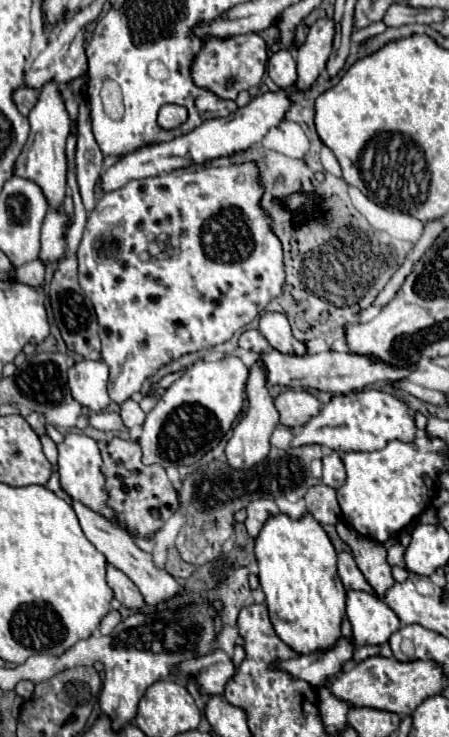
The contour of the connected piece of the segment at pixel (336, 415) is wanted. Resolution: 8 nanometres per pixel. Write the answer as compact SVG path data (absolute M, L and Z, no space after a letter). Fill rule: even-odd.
M359 390L343 396L333 396L321 414L317 414L313 420L309 420L295 432L291 446L321 444L337 452L367 452L381 450L391 440L409 442L413 440L413 436L417 436L417 428L409 408L403 402L381 390Z

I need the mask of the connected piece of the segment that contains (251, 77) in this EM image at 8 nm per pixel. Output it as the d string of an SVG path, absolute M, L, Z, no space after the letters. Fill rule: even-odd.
M259 34L229 36L223 40L209 40L195 54L191 76L195 86L213 92L221 100L235 100L241 90L251 92L261 84L267 66L267 46Z

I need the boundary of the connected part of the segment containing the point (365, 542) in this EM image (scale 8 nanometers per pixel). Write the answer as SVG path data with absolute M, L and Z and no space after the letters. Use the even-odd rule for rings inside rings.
M345 522L337 524L337 534L343 538L343 542L347 542L351 546L355 562L357 562L359 570L363 572L365 580L377 592L377 596L383 598L387 594L387 590L395 584L395 580L391 576L391 566L385 560L387 550L379 542L353 532L353 528L349 528L349 524L345 524Z

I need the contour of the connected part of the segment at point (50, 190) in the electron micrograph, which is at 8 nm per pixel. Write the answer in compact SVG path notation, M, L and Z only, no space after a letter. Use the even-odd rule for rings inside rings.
M49 82L41 88L39 100L29 114L29 124L31 124L31 134L29 134L29 140L27 140L21 156L17 158L15 174L19 178L35 182L41 188L49 208L61 212L63 200L65 200L65 190L67 190L65 140L67 140L67 134L69 134L69 116L67 116L59 86L55 82Z

